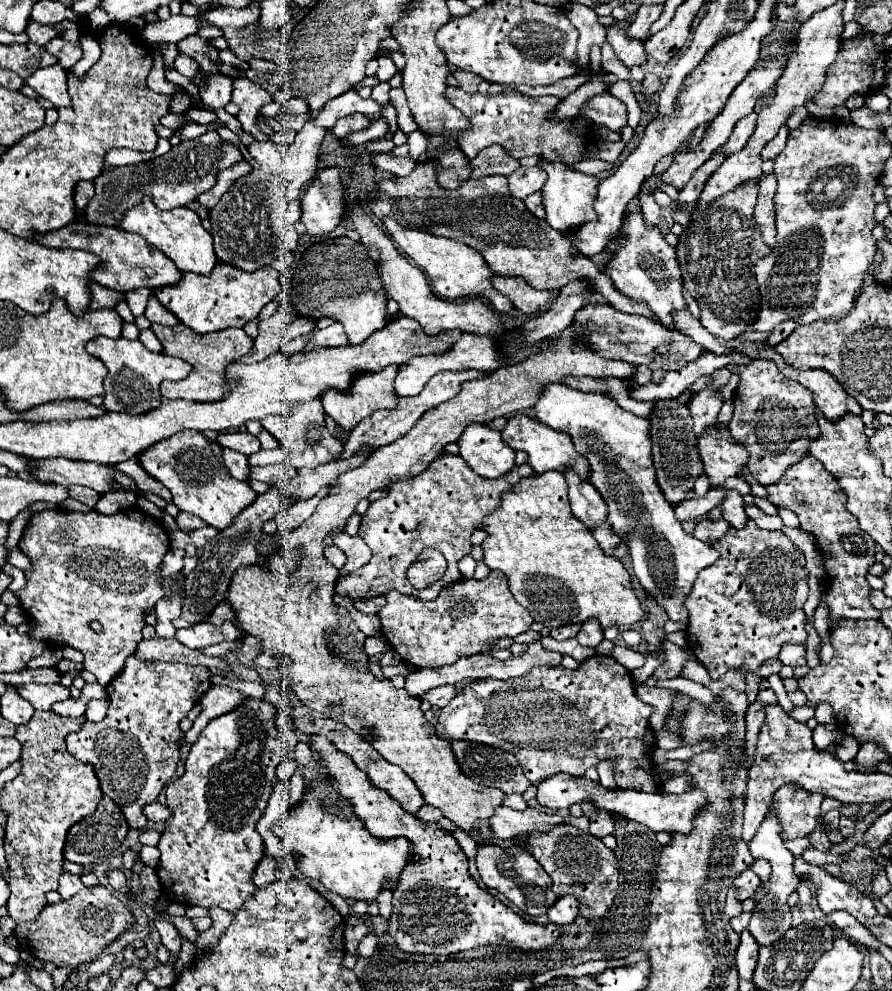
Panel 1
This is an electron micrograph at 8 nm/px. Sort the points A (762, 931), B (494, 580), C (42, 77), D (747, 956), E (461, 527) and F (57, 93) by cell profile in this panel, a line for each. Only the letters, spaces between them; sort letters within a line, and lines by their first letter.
A
B
C F
D
E

